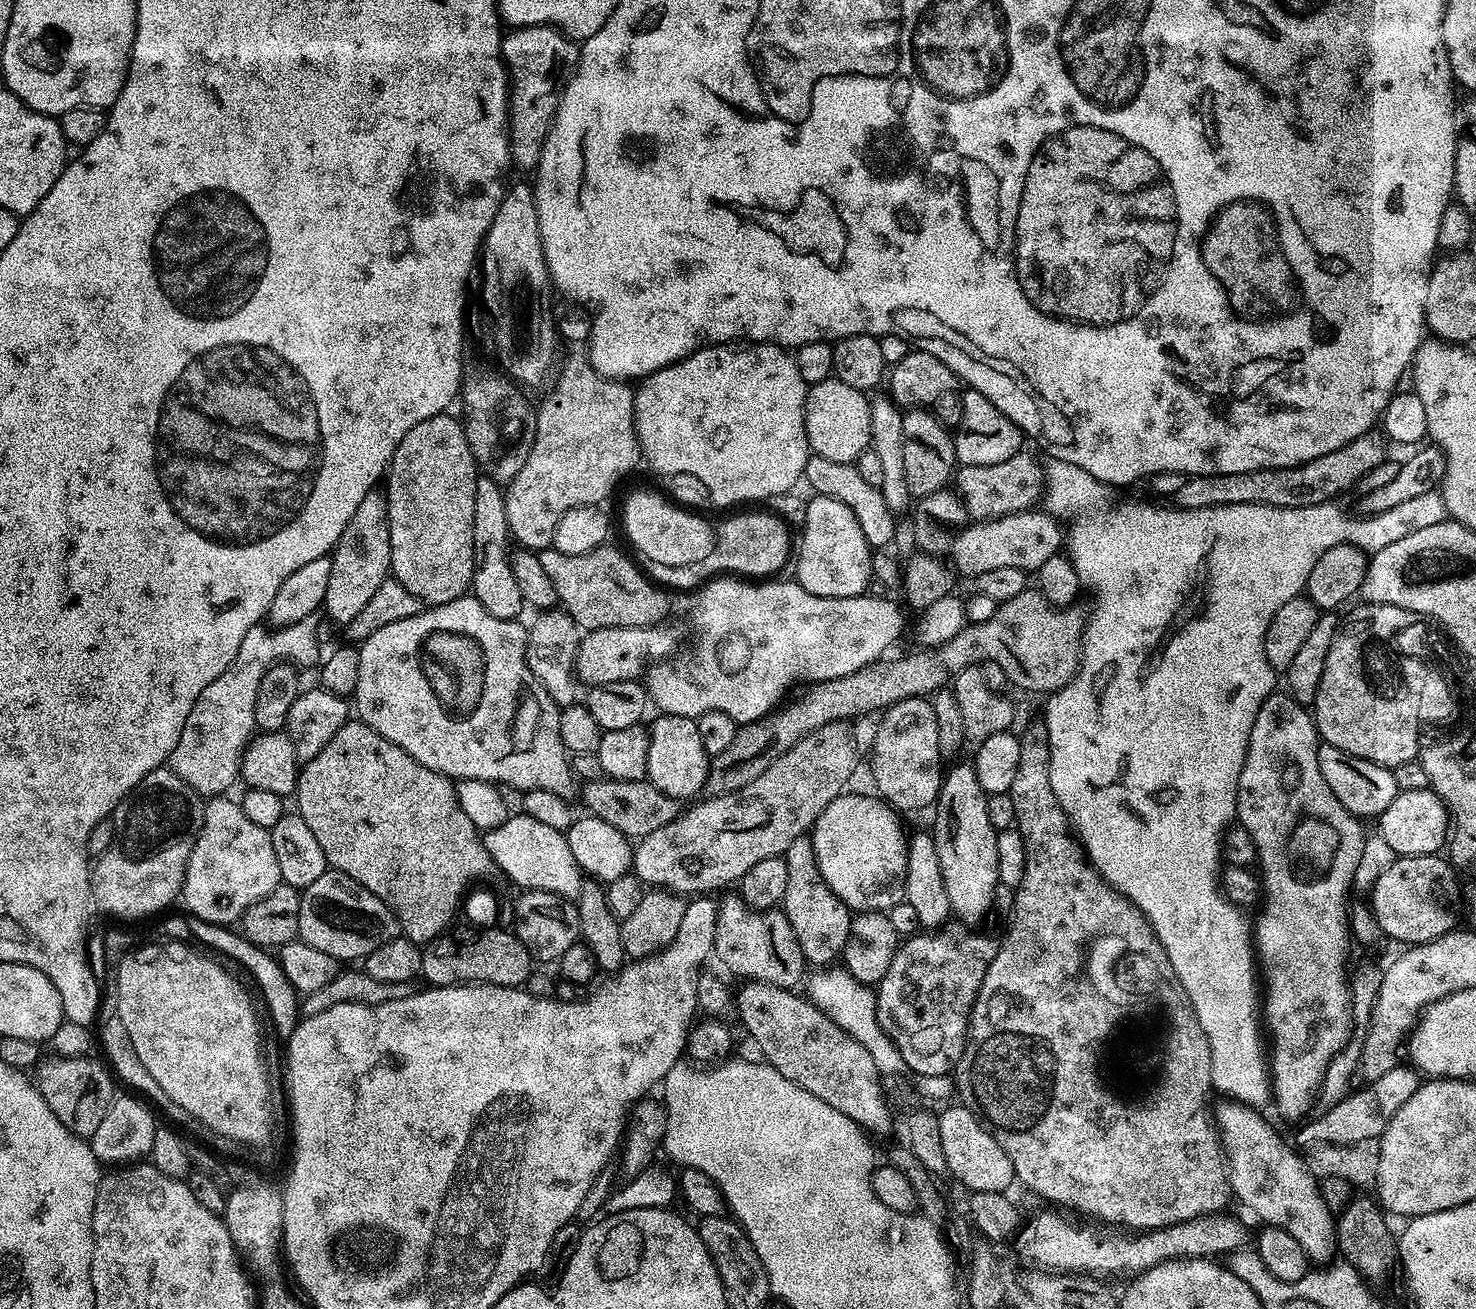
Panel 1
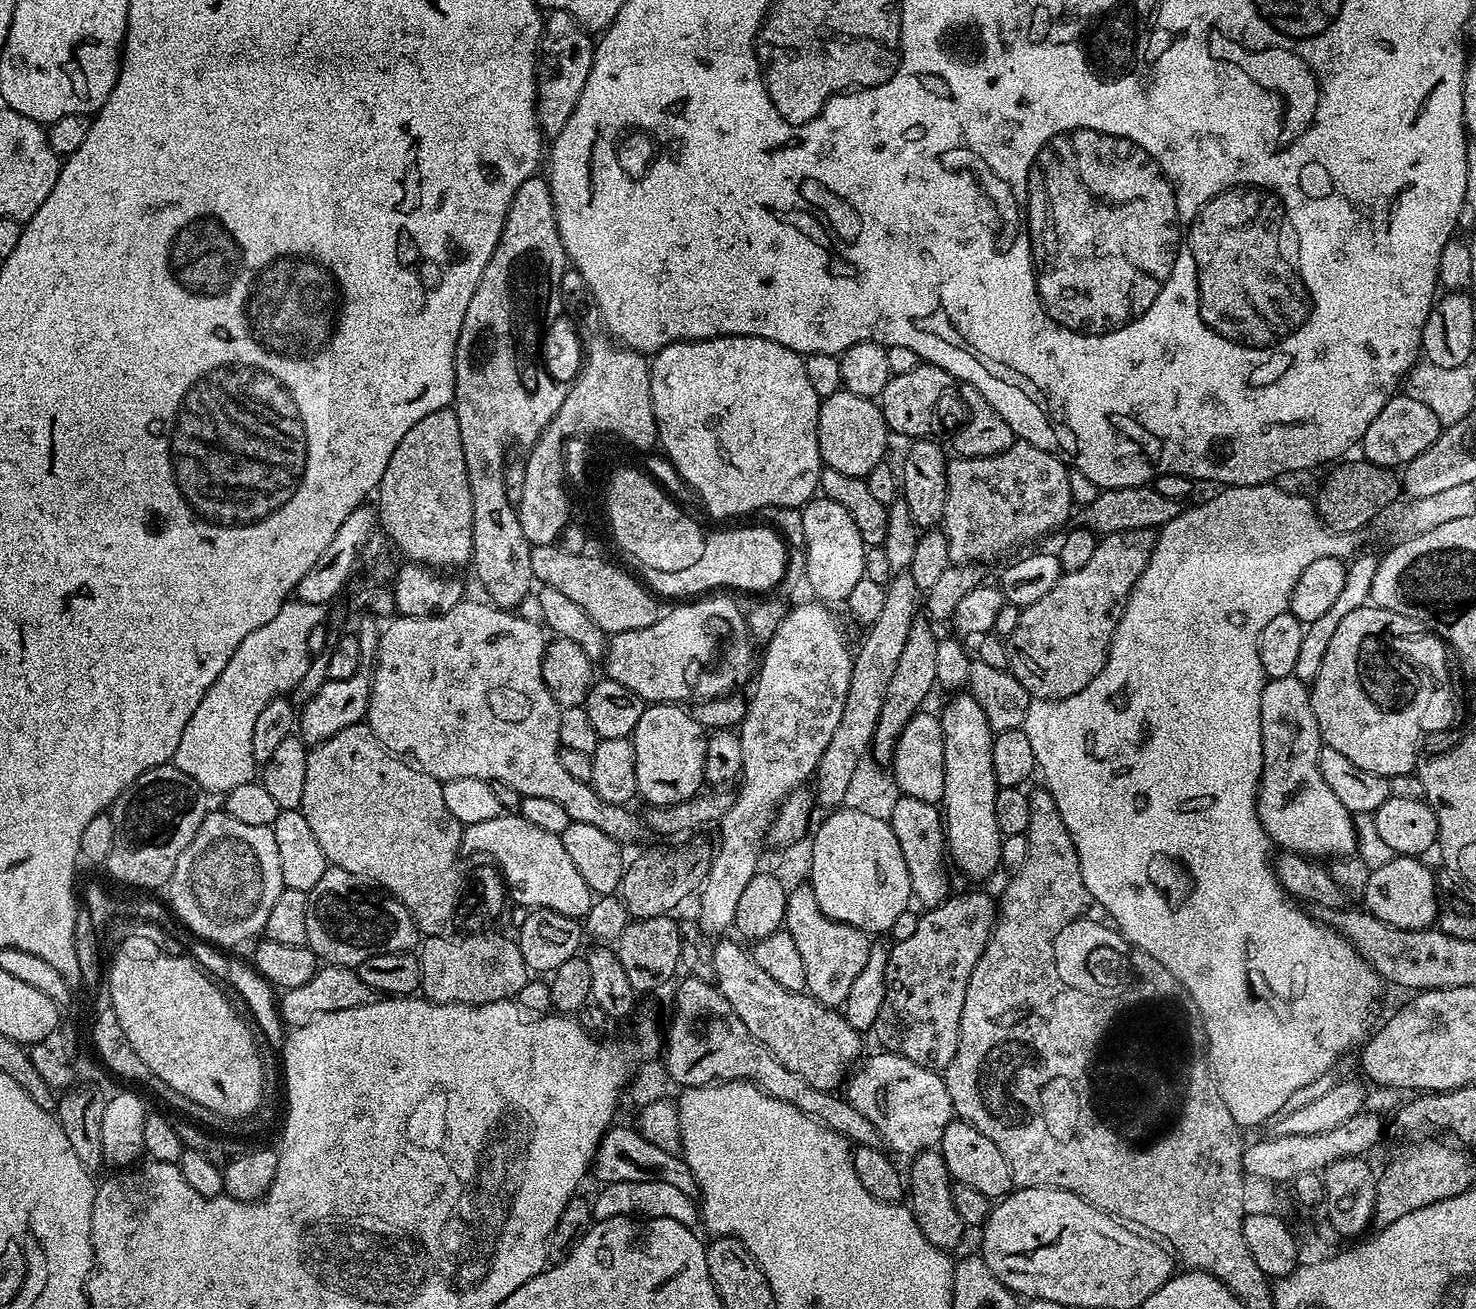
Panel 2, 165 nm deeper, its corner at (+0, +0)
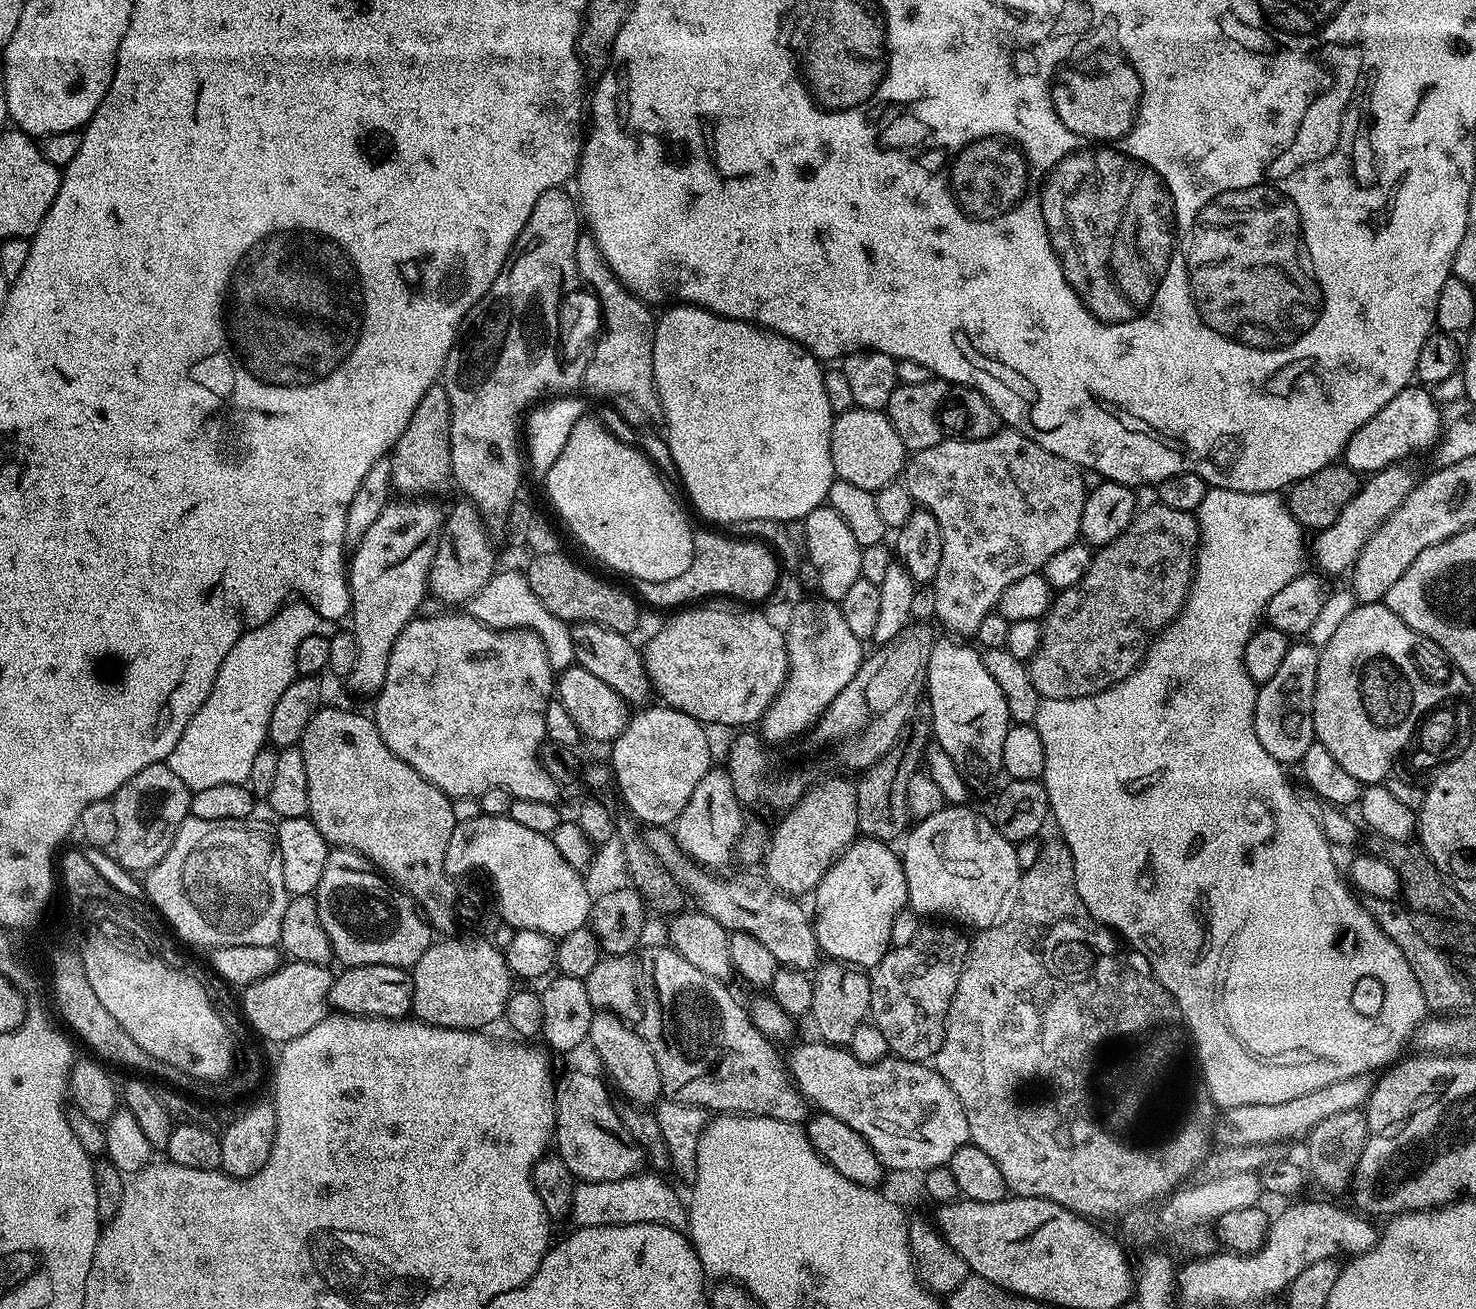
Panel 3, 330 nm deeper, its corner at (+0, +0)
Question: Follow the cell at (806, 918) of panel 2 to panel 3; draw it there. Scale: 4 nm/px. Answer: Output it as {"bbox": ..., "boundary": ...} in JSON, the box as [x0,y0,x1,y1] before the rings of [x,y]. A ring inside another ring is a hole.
{"bbox":[810,962,872,1046],"boundary":[[[843,962],[824,963],[828,964],[821,963],[812,976],[814,1002],[810,1020],[816,1023],[816,1028],[820,1031],[819,1039],[823,1043],[848,1046],[854,1030],[869,1019],[872,981],[859,967],[849,966]]]}

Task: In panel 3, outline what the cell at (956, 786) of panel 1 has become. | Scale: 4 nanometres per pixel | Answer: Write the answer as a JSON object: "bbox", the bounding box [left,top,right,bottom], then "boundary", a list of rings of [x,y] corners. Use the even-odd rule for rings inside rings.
{"bbox":[926,638,1010,786],"boundary":[[[952,638],[937,639],[928,663],[926,702],[932,707],[935,743],[950,754],[954,766],[968,784],[975,786],[979,780],[999,777],[1002,772],[1002,742],[1006,742],[1010,727],[1008,707],[998,682],[990,678],[981,653],[971,643],[957,642]]]}

